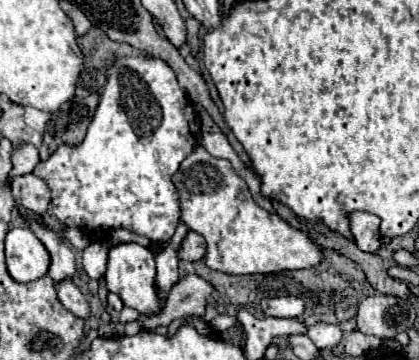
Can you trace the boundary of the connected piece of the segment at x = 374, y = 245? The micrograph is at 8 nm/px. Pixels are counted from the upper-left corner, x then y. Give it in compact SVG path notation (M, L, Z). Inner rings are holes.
M350 212L350 232L356 246L364 252L376 252L382 248L380 218L370 212Z

